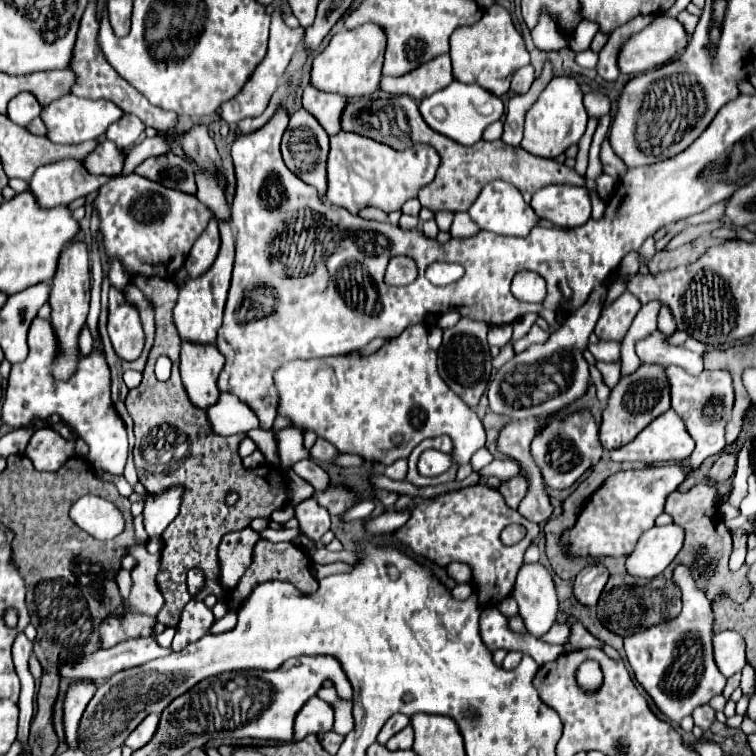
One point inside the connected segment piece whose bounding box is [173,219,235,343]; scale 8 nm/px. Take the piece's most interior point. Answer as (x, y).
(199, 309)

